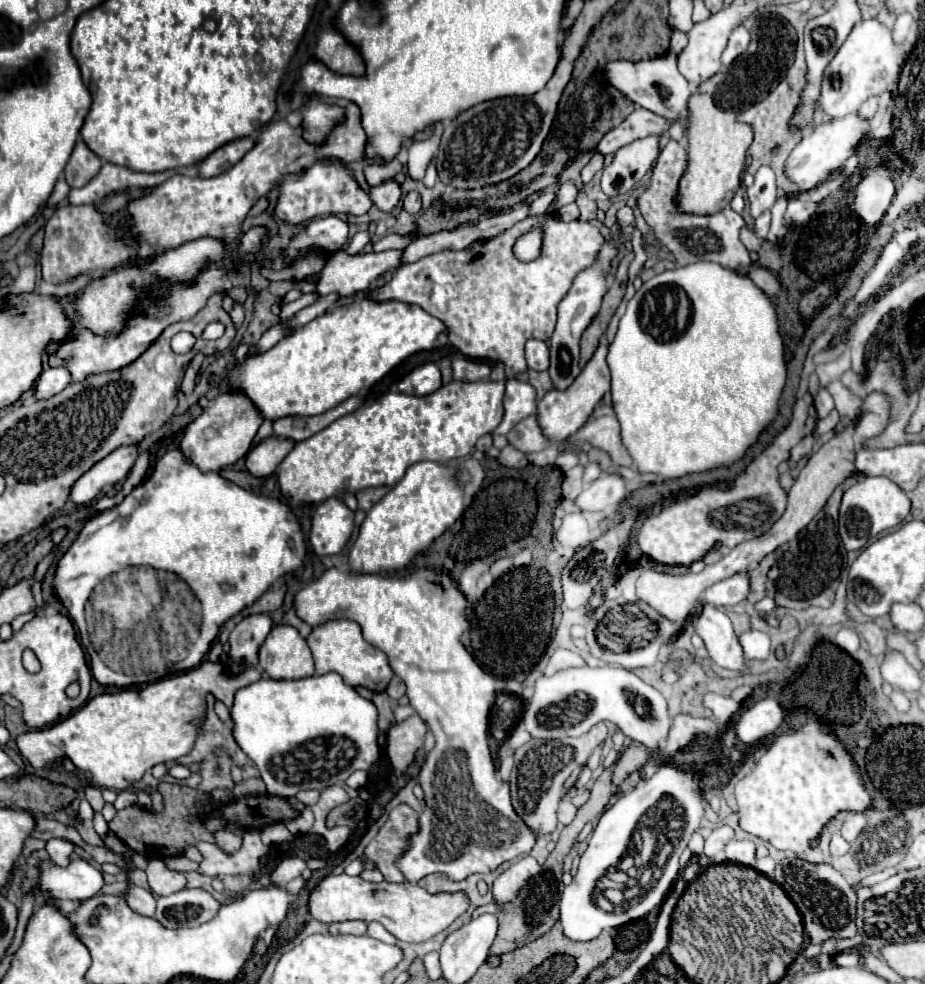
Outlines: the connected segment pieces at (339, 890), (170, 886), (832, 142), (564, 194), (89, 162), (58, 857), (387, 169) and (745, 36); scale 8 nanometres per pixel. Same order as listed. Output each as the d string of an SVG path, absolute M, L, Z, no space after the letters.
M328 875L310 895L310 915L320 923L336 923L348 919L360 921L378 921L382 923L396 939L422 943L444 931L454 919L458 919L470 907L468 895L464 891L456 893L428 893L424 887L416 883L370 883L362 877Z
M150 859L146 867L146 875L150 889L156 895L172 895L186 887L186 877L182 873L166 869L162 859Z
M856 113L846 115L846 117L838 117L832 119L830 123L818 125L810 135L806 135L788 155L786 159L786 167L784 173L786 177L796 185L798 191L810 191L816 185L828 181L832 177L834 171L842 169L846 159L854 153L854 149L858 147L858 143L862 141L864 133L866 133L868 125L864 119L860 119Z
M574 181L560 183L558 195L556 195L554 203L550 205L550 211L558 211L560 207L564 207L564 205L568 205L568 203L574 203L574 201L576 201L576 195L578 195L578 189L576 189Z
M78 139L70 161L64 167L64 179L70 187L84 187L84 183L88 183L96 175L96 171L100 171L100 167L100 157L90 151L82 139Z
M50 839L46 841L46 851L54 863L64 867L70 861L70 853L74 851L74 843L64 839Z
M394 159L390 165L368 165L368 167L364 167L364 177L366 177L368 185L376 187L376 185L392 179L398 171L402 171L402 165L398 163L398 159Z
M736 27L736 29L732 31L732 35L730 35L728 47L724 49L724 53L722 53L722 57L720 57L722 65L730 65L738 55L742 55L742 53L746 51L748 43L750 43L750 33L748 33L748 29L746 29L746 27Z

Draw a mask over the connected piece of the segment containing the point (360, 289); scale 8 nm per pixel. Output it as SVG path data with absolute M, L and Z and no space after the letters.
M402 249L382 251L382 253L356 253L356 255L336 251L328 257L328 261L324 265L324 275L320 271L320 279L316 283L316 295L324 297L330 293L338 293L338 297L350 297L354 293L364 293L370 289L370 285L376 277L380 277L386 271L398 269L402 263L402 255L404 255Z

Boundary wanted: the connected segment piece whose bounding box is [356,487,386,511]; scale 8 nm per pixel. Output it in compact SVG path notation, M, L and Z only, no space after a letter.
M378 487L378 489L362 489L362 491L358 491L358 493L356 493L358 509L368 511L368 509L374 505L374 501L376 501L378 497L382 497L384 491L386 491L386 487Z

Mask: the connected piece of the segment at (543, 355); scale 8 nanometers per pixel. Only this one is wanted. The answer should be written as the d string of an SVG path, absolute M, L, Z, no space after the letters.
M540 339L526 341L526 361L528 369L534 371L546 371L548 369L548 347Z

